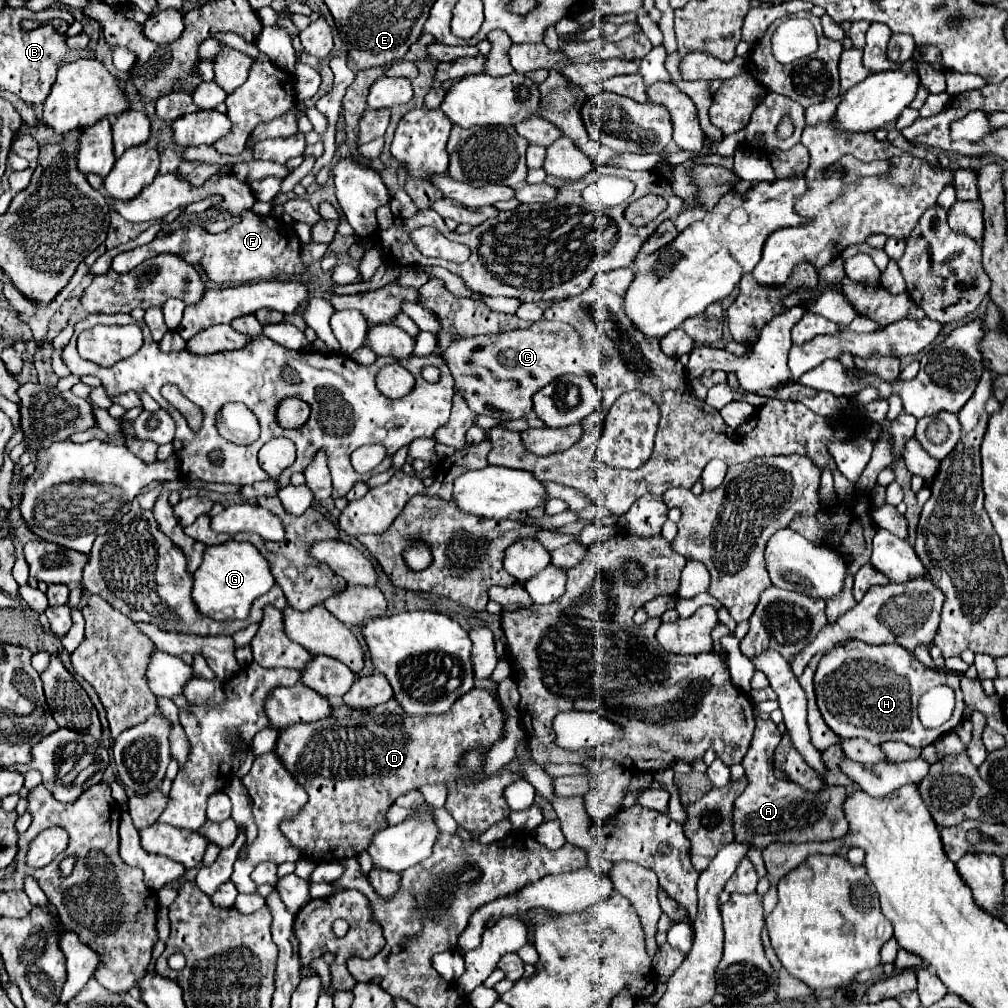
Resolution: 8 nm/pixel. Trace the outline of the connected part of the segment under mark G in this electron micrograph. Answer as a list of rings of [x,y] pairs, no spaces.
[[[228,539],[222,545],[206,547],[202,563],[192,577],[194,577],[192,601],[196,601],[196,607],[202,615],[216,621],[246,619],[252,601],[268,593],[270,587],[274,585],[268,561],[260,555],[260,551],[250,543],[238,543],[234,539]]]

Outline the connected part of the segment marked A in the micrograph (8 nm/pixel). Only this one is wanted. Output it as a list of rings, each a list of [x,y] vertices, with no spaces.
[[[754,711],[756,731],[752,745],[742,765],[748,780],[748,787],[736,799],[734,807],[734,841],[750,843],[752,847],[766,847],[772,841],[832,841],[848,833],[848,821],[844,817],[842,803],[848,797],[840,785],[826,785],[820,791],[804,791],[792,781],[778,781],[773,773],[774,751],[782,739],[770,715]]]

